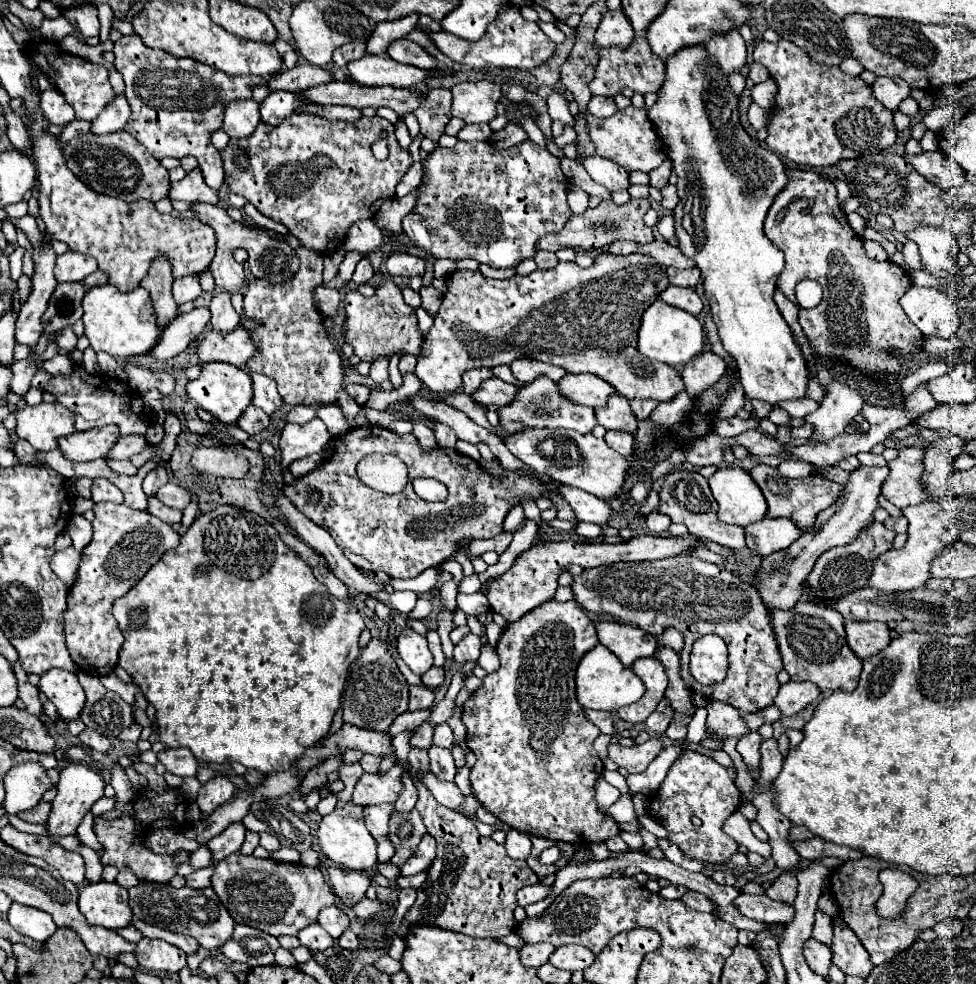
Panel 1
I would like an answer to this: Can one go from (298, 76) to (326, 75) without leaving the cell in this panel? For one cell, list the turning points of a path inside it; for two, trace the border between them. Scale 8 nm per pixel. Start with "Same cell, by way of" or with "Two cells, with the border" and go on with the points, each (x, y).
Same cell, by way of (312, 72)

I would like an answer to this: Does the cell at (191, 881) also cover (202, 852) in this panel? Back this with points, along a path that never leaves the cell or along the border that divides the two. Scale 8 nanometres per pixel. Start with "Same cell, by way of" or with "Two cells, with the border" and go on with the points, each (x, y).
Two cells, with the border (185, 879), (190, 874), (196, 873), (198, 870), (213, 865)

